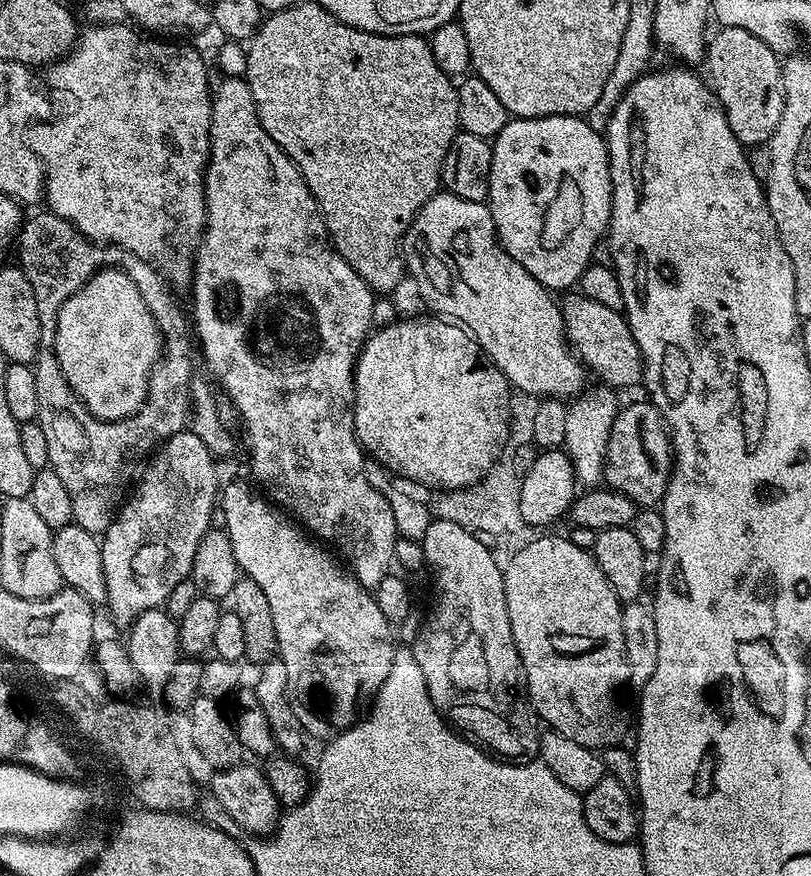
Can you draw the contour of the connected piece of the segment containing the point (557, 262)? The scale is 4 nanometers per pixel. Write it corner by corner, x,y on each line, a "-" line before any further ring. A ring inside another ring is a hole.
533,116
531,118
509,119
507,126
491,141
492,165
489,174
489,192
486,199
488,209
492,211
494,226
496,227
496,238
500,245
526,269
542,287
549,290
556,288
575,289
579,285
582,274
588,265
593,263
592,251
596,248
599,240
605,239
608,231
608,221
612,218
612,175
608,165
608,145
601,133
593,130
588,125
587,119
579,116

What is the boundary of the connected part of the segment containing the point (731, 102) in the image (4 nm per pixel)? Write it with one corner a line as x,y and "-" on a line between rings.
720,28
717,36
707,41
706,65
707,79
710,87
716,93
718,102
726,114
726,122
730,122
730,130
734,130
734,138
745,146
764,146
771,141
772,131
776,129
778,105
782,100
782,60
771,48
762,42
762,38
754,38
754,34
746,34
746,30
737,28

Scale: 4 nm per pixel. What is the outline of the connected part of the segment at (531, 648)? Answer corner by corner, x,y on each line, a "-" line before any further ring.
548,534
537,535
540,536
537,538
537,540
532,540
529,542
529,544
522,545
521,548
518,549
517,552
509,558
508,564
506,560
506,563
502,568
504,573
504,589
506,590
506,610
508,611
508,617
510,618
510,630
514,634
516,649
518,650
520,661
524,667
523,678
526,685
528,698
532,701
532,706
536,710
537,717
539,717
539,719
543,721
543,723
547,725
551,731
557,732
558,734
566,734
566,738
574,738
574,742
582,742
582,746
586,746
587,748
595,748
597,750
612,748
616,745
619,745
621,741
623,741
622,738
624,736
624,716
622,713
620,713
619,702
616,701
616,691
618,691
619,688
623,686
623,684
626,684
626,681
628,680
628,659
624,653
624,639
622,638
622,602
616,597
616,591
610,586
610,582
606,582
606,574
602,574
602,570
598,566
598,562
596,561
595,556
592,555
589,549
583,548
582,546
574,546
574,542
570,542
567,538
567,535
564,534
561,534
561,536
544,535

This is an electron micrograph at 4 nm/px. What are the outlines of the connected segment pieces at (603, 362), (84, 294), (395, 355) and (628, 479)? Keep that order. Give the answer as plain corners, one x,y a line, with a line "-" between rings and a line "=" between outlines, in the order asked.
572,294
568,301
563,301
562,313
566,339
573,352
580,358
581,364
589,373
597,376
601,385
613,390
632,388
644,379
644,359
640,356
638,342
634,342
634,334
628,329
628,321
623,315
610,306
602,306
602,302
594,302
579,294
=
101,268
100,271
88,279
88,284
82,286
82,290
78,290
78,294
74,294
64,303
62,310
58,310
58,322
56,323
56,357
58,358
58,366
62,370
66,382
72,387
76,397
80,399
81,404
87,408
88,413
98,417
99,420
125,420
144,405
144,399
148,397
148,379
152,376
154,369
156,369
156,363
162,359
162,353
163,336
160,333
160,327
156,324
154,314
150,312
150,306
146,302
146,298
142,298
142,294
138,294
138,286
134,286
134,282
130,282
127,274
118,268
=
424,314
419,318
400,318
395,323
377,327
365,340
360,354
356,358
356,397
352,403
354,410
354,430
356,441
361,449
378,464
392,464
392,468
400,468
400,472
408,472
408,476
416,476
416,480
428,480
428,484
465,484
468,480
476,480
492,460
496,460
496,452
500,452
500,444
504,444
504,428
508,428
508,419
514,415
512,408
513,389
508,379
493,364
473,336
469,336
459,324
447,318
433,318
=
648,400
621,407
611,426
610,442
607,443
605,485
612,491
626,494
639,507
655,507
664,499
673,467
671,435
658,409

